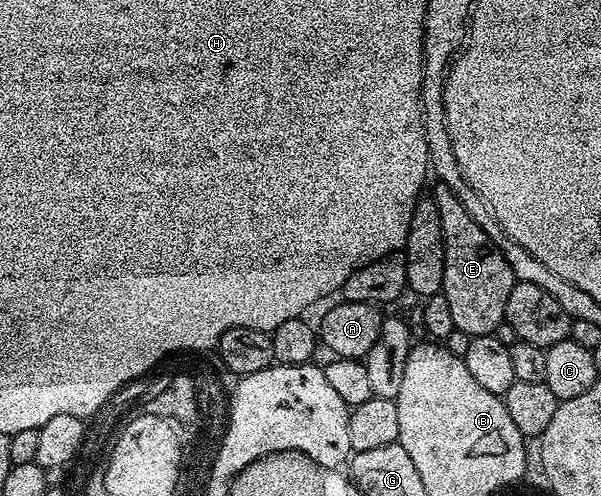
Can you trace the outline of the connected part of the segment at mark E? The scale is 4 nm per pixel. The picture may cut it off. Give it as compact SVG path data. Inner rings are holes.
M437 183L435 187L436 189L430 192L430 198L438 206L438 218L442 218L442 238L444 239L442 294L446 302L450 302L450 315L454 318L454 326L462 330L469 338L491 336L495 333L498 322L505 319L506 302L510 297L511 288L517 282L516 275L510 270L510 262L506 262L502 250L498 250L498 246L486 234L486 230L482 230L482 226L478 226L478 222L470 218L470 210L462 206L458 194L454 194L454 190L450 190L450 186L445 184Z

